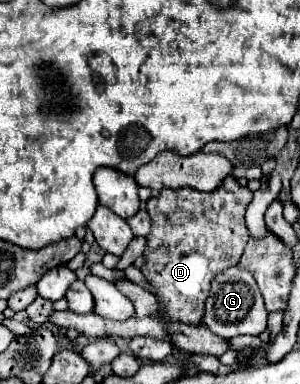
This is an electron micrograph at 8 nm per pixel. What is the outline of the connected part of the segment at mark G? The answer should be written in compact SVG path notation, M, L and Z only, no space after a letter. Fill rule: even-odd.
M230 267L218 273L210 283L210 297L206 299L204 309L204 325L222 339L232 339L236 335L260 335L266 329L268 311L264 307L260 289L250 271Z

